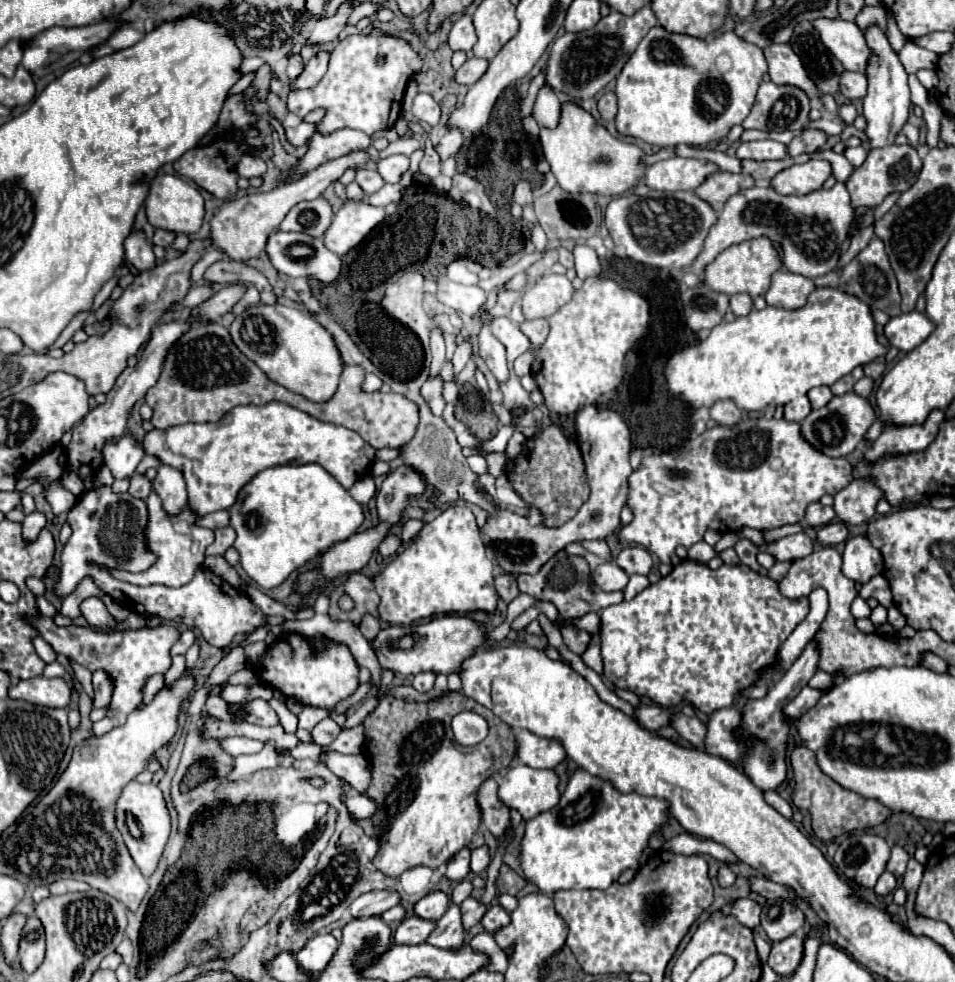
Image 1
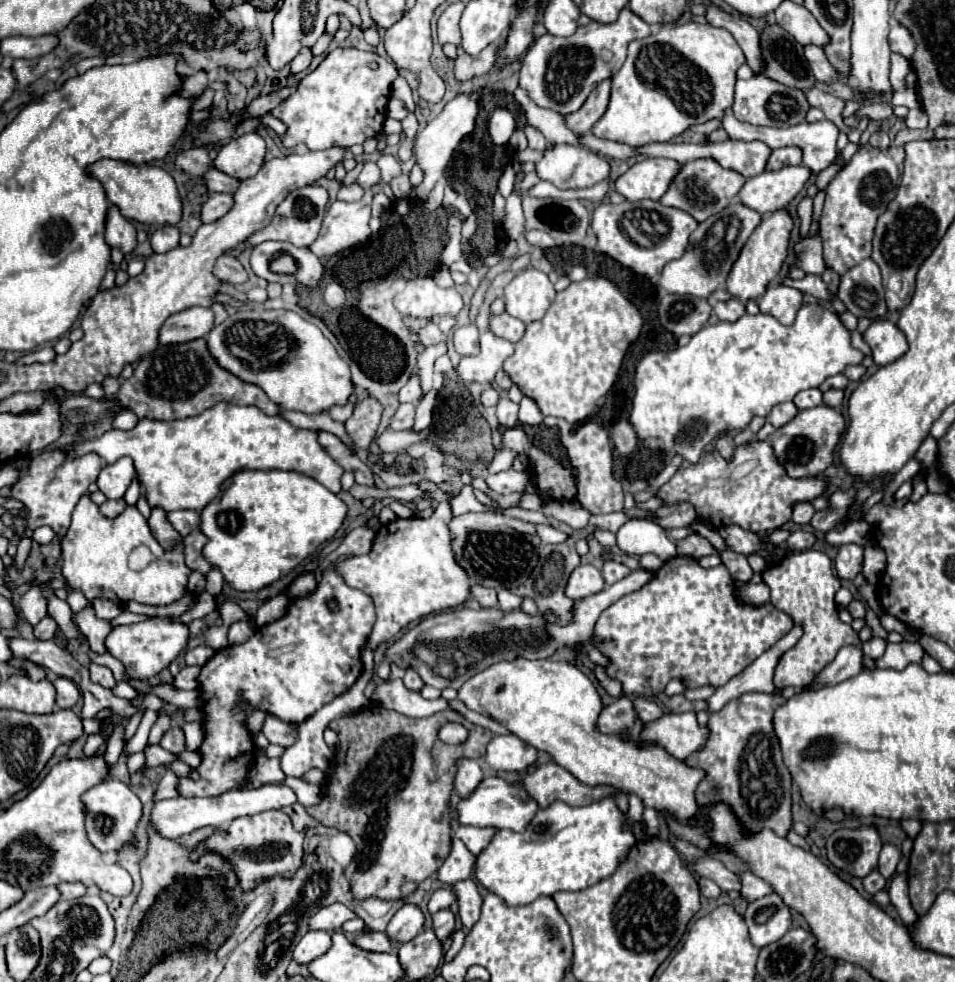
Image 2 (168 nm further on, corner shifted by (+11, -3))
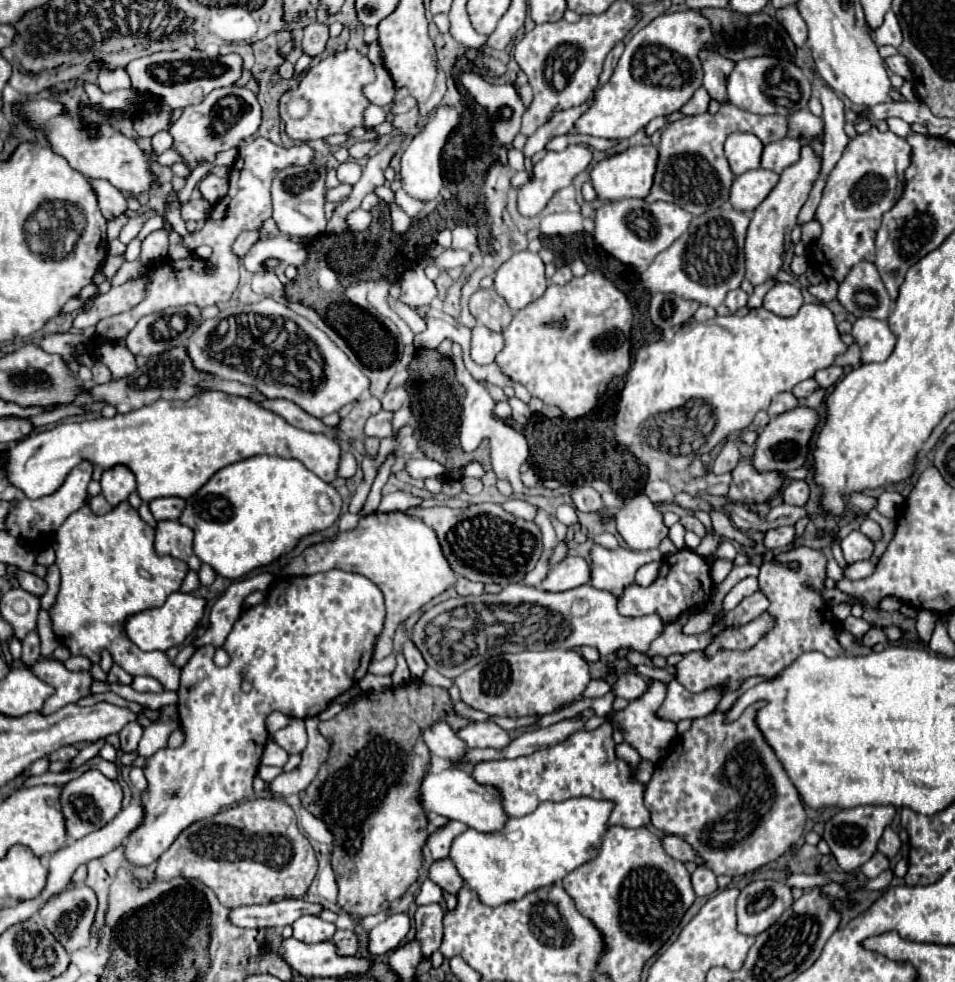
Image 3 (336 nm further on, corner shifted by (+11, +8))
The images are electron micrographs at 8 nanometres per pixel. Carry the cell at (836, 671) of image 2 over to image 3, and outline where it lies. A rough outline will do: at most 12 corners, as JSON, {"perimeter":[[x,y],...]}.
{"perimeter":[[870,628],[860,644],[874,646],[886,644],[886,634],[882,628]]}

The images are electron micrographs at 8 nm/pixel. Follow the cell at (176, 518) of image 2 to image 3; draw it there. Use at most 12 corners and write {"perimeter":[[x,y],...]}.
{"perimeter":[[156,498],[148,506],[156,520],[178,520],[182,498]]}

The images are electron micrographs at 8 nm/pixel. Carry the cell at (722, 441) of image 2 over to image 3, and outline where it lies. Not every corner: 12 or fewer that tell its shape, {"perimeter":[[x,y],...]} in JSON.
{"perimeter":[[728,440],[714,458],[712,472],[726,474],[740,462],[738,446]]}

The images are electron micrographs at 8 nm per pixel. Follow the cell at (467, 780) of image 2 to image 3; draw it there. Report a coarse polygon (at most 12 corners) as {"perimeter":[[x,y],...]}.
{"perimeter":[[448,722],[424,730],[431,770],[442,772],[464,754],[466,744]]}

